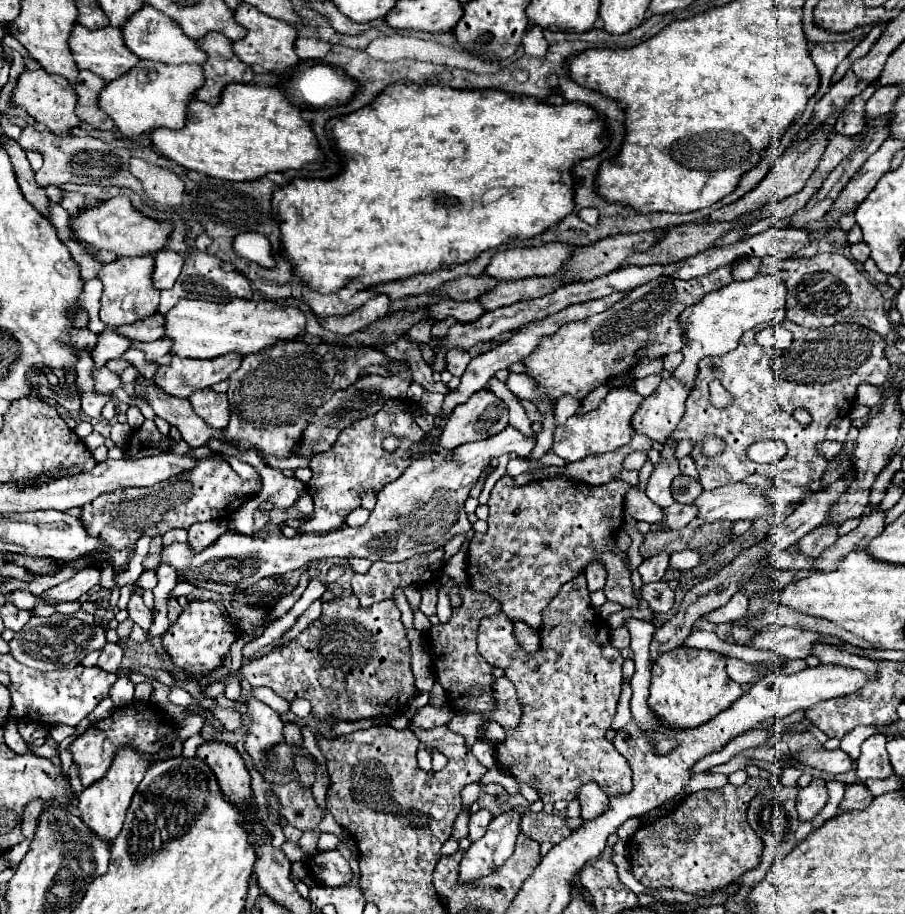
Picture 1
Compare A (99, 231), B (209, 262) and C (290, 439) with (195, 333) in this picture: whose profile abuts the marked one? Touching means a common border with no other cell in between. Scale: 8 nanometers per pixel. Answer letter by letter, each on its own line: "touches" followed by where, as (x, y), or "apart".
A: apart
B: touches (209, 301)
C: touches (272, 345)

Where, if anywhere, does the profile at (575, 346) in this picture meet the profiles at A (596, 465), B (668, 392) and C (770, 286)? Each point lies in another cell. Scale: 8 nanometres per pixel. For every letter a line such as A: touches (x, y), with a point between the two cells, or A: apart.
A: apart
B: apart
C: touches (693, 304)

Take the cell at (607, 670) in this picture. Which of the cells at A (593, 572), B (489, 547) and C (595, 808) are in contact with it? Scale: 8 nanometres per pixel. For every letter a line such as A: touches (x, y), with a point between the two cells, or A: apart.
A: touches (586, 583)
B: touches (553, 596)
C: touches (597, 785)

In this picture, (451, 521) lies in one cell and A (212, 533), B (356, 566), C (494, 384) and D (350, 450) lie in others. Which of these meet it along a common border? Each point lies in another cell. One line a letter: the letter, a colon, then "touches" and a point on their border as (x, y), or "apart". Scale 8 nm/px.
A: touches (193, 550)
B: touches (359, 557)
C: touches (521, 432)
D: touches (397, 478)

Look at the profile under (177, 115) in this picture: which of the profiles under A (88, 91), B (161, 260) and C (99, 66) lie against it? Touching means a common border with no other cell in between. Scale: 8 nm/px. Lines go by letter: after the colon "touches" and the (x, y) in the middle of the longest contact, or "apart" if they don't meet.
A: touches (102, 109)
B: apart
C: touches (124, 73)

